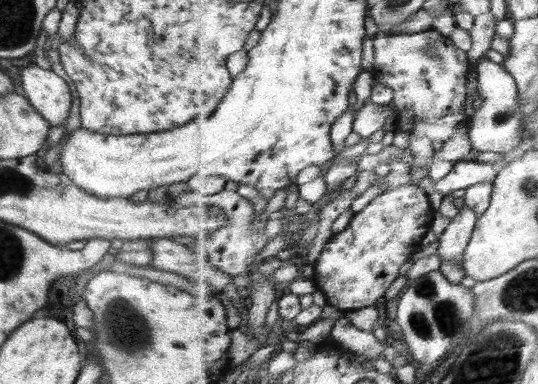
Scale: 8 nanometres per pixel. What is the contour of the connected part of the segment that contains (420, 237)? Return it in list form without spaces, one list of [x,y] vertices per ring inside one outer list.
[[[417,184],[386,190],[365,210],[355,215],[352,224],[344,232],[335,234],[323,250],[317,264],[315,283],[318,289],[325,293],[328,304],[344,313],[374,306],[380,298],[385,297],[394,282],[401,278],[402,266],[410,260],[410,256],[422,248],[435,221],[438,221],[438,212],[435,210],[434,199]]]

